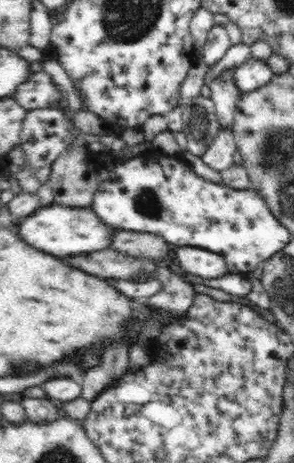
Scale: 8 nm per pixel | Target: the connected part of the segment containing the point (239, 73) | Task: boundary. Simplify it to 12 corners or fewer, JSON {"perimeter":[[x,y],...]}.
{"perimeter":[[253,57],[233,68],[240,93],[266,85],[275,74]]}

